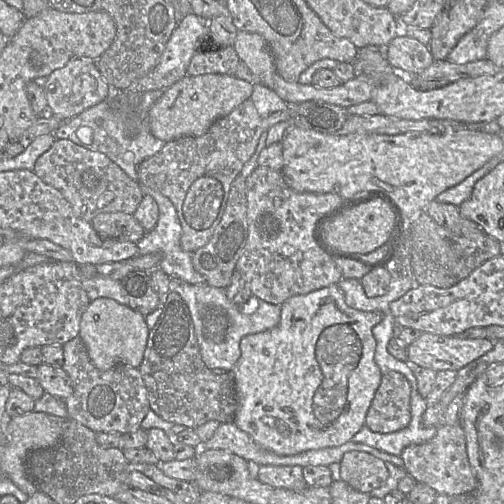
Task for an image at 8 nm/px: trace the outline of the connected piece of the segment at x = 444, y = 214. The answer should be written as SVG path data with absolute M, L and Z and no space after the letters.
M431 201L426 207L426 213L440 226L454 234L469 237L484 233L475 222L464 218L459 207L449 203Z

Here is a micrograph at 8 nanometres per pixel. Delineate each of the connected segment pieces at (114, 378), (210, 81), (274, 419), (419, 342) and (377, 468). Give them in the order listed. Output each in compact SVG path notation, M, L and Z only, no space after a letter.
M78 336L66 342L62 348L64 357L62 369L68 375L73 388L72 395L65 400L68 419L75 420L96 433L118 432L123 435L141 428L150 406L147 389L139 370L131 366L115 366L107 371L97 369L89 358L84 342Z
M186 75L167 88L149 109L150 131L156 138L165 142L184 136L201 136L216 120L228 115L242 102L249 99L252 92L253 84L234 75Z
M337 284L287 299L281 304L280 321L276 327L246 335L240 341L241 355L232 369L237 393L237 411L234 419L236 426L251 436L258 445L281 456L340 446L351 441L352 437L365 426L367 411L381 382L382 373L375 362L376 341L372 334L372 328L381 320L382 314L379 312L363 312L347 306L344 294Z
M423 332L406 347L408 361L412 366L458 371L489 352L494 341L485 337L462 339Z
M348 451L339 462L338 479L354 489L370 493L388 479L385 462L363 451Z

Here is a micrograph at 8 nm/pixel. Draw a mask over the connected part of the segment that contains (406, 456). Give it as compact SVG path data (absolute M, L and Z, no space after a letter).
M438 425L431 440L405 447L400 457L407 474L437 494L452 497L472 493L478 487L477 478L468 461L465 434L460 425Z

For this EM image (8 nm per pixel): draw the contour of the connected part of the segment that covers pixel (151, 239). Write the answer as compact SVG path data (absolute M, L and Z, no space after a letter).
M140 184L143 195L150 195L157 203L159 209L156 226L136 243L138 255L156 253L161 255L159 268L167 274L170 279L183 281L189 284L204 285L205 278L195 271L192 264L192 254L182 250L180 239L182 228L177 216L176 209L172 202L161 193Z

